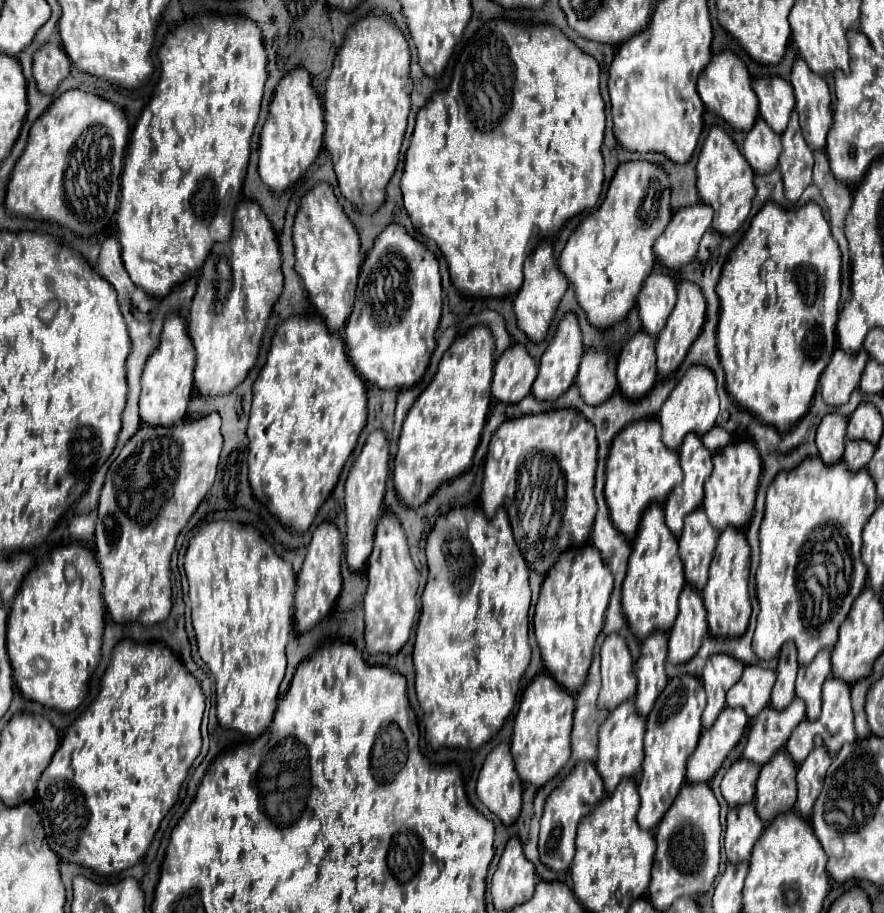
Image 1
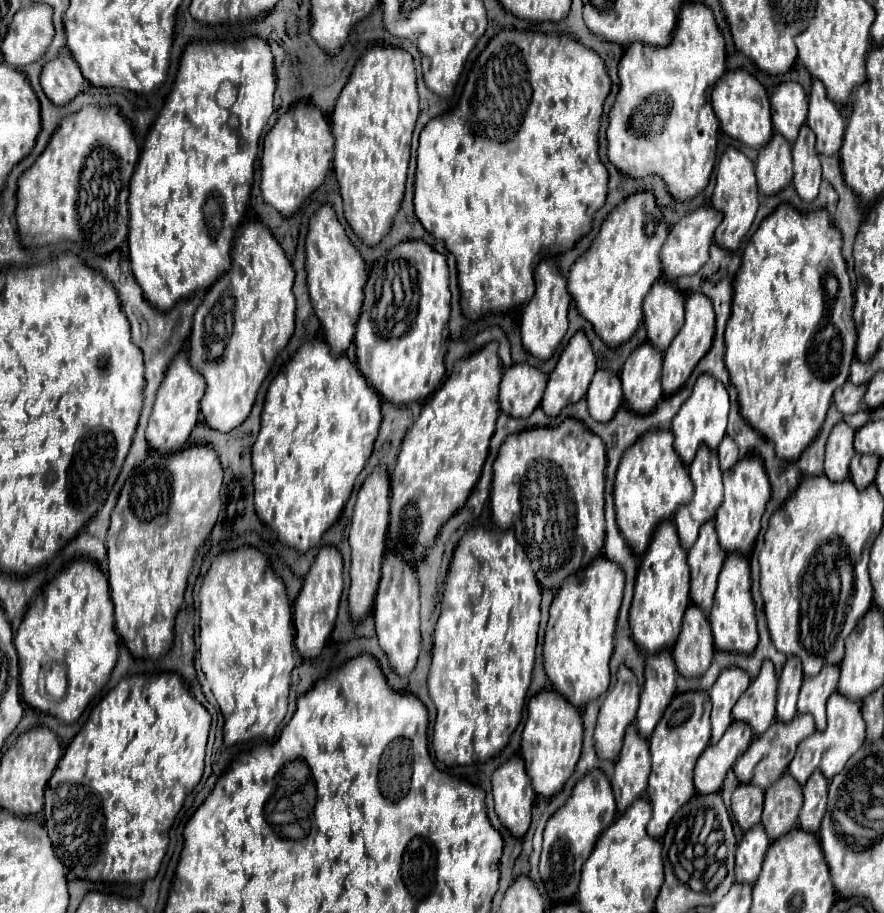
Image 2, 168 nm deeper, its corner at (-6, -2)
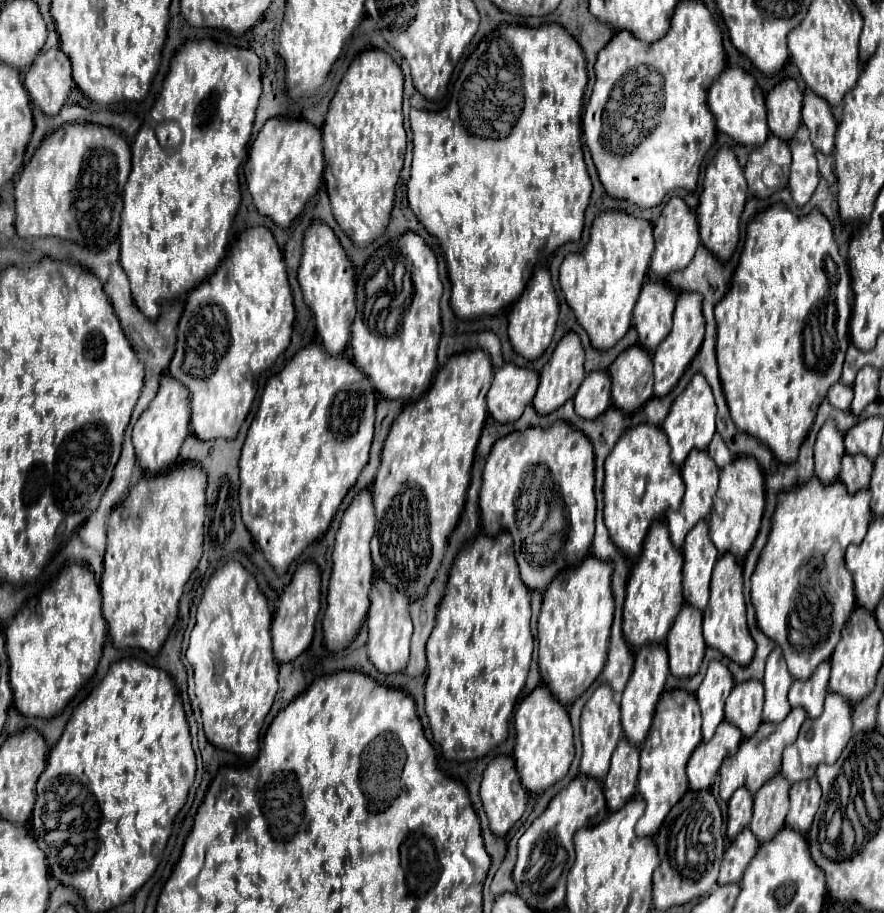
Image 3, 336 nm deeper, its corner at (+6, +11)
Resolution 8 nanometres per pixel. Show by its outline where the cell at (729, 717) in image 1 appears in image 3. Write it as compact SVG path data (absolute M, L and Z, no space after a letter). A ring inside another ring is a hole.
M723 721L717 727L713 739L709 743L699 743L687 763L687 777L691 789L709 789L713 785L715 773L721 767L721 761L729 755L737 753L741 743L741 731L731 723Z

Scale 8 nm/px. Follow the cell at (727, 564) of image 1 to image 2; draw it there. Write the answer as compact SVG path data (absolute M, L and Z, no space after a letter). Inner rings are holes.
M727 556L723 564L723 572L719 576L719 586L715 594L715 604L709 614L715 648L737 654L753 654L757 646L757 620L755 620L755 604L751 598L751 578L749 578L749 560L741 556Z

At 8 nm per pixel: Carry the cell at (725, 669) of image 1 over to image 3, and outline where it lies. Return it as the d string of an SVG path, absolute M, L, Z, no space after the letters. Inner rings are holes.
M709 663L707 675L697 689L697 699L703 713L703 741L709 741L717 729L717 725L725 719L723 707L733 689L735 681L731 671L723 663Z

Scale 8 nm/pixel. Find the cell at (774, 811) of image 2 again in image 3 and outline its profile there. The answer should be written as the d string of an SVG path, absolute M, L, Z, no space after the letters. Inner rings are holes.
M777 775L777 779L769 779L769 783L757 791L749 829L761 843L769 841L785 825L785 815L789 811L789 787L791 783L785 775Z

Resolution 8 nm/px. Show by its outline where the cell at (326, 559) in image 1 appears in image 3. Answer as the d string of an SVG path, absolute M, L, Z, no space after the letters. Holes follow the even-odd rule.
M307 561L307 567L297 567L293 573L291 583L285 587L277 601L271 637L273 637L273 651L279 663L289 663L299 657L311 643L315 631L315 619L321 609L321 571L317 563Z

